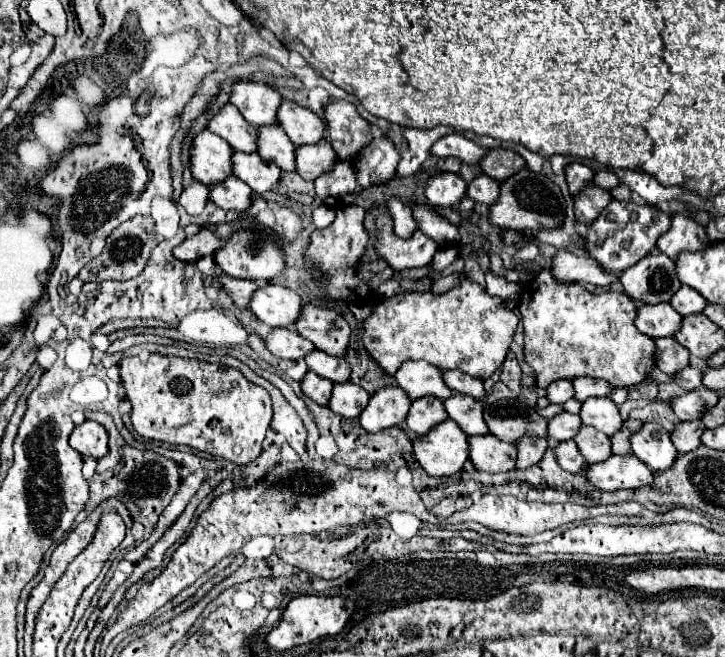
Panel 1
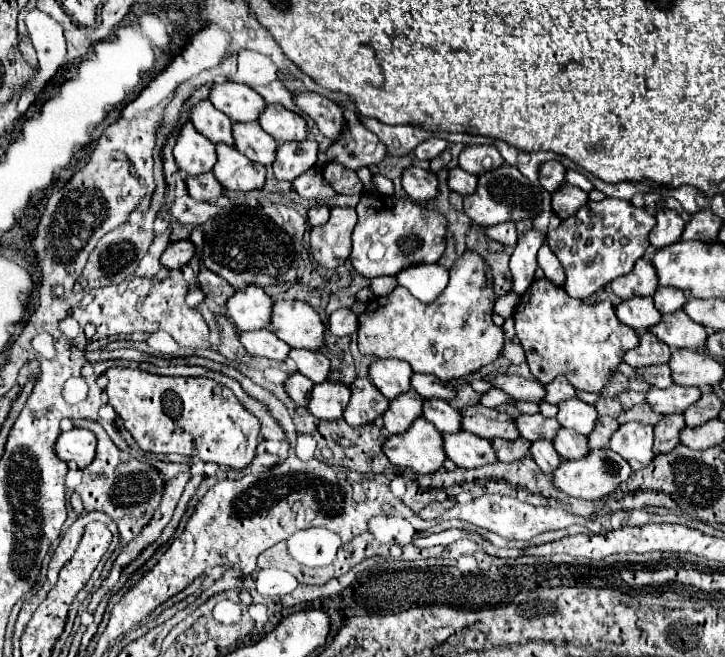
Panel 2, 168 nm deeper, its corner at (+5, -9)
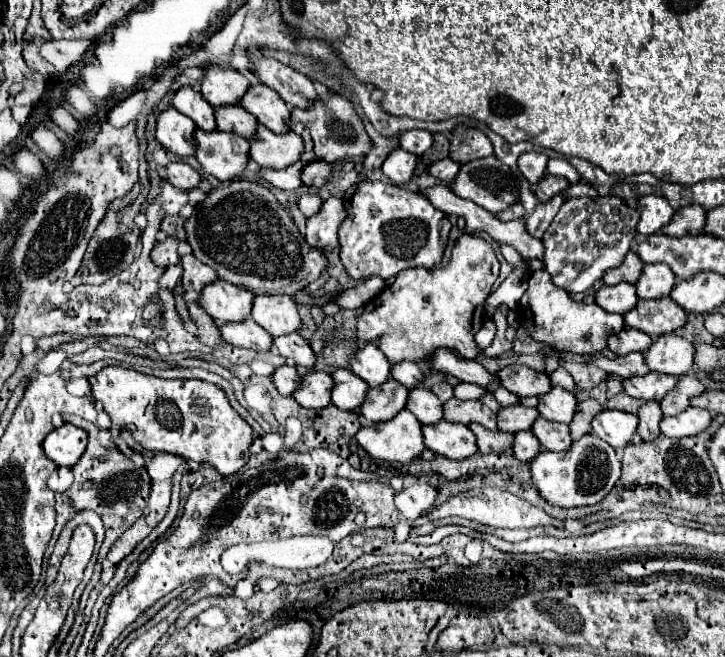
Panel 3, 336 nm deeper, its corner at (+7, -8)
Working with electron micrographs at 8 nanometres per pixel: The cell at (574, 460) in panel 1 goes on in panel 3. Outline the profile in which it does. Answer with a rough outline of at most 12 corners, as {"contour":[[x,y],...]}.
{"contour":[[518,432],[512,450],[528,464],[540,454],[540,440],[532,432]]}

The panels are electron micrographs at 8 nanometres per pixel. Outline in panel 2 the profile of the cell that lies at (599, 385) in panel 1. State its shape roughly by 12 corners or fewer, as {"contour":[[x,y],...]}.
{"contour":[[558,375],[544,385],[546,403],[558,405],[576,397],[576,389],[566,377]]}

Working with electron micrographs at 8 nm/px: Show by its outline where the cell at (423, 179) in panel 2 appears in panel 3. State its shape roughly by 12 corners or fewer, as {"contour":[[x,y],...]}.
{"contour":[[392,150],[382,172],[396,184],[412,180],[416,156]]}

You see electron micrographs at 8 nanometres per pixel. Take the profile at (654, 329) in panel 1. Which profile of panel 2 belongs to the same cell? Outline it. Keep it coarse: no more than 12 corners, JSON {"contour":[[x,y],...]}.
{"contour":[[634,295],[616,305],[616,317],[646,333],[660,311],[652,297]]}

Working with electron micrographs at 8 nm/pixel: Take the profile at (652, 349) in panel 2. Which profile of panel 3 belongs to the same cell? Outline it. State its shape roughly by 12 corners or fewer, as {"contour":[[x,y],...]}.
{"contour":[[632,328],[608,338],[616,356],[644,352],[652,338]]}

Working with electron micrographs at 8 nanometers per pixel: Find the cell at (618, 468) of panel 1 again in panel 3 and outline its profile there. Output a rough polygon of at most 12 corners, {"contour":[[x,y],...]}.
{"contour":[[594,434],[530,466],[542,498],[572,508],[600,502],[622,474]]}

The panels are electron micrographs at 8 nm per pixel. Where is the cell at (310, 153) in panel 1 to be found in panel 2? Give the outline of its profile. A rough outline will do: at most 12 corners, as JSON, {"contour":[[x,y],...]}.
{"contour":[[282,143],[272,163],[274,177],[292,181],[316,163],[318,143]]}

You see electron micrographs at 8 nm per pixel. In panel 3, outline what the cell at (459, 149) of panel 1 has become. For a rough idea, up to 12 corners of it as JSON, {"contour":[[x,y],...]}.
{"contour":[[426,130],[400,134],[400,148],[422,156],[432,146],[432,134]]}

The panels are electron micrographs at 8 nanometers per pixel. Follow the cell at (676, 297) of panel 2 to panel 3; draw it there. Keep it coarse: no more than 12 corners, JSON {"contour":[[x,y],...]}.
{"contour":[[646,264],[640,298],[666,298],[676,276],[666,264]]}

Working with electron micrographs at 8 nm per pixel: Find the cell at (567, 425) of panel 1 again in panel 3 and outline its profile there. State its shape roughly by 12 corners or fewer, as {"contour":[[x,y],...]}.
{"contour":[[522,404],[500,408],[498,428],[502,432],[532,430],[540,416],[536,408]]}

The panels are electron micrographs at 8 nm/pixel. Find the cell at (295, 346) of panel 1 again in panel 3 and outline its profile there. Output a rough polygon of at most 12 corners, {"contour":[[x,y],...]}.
{"contour":[[252,318],[220,324],[232,346],[266,352],[272,336]]}

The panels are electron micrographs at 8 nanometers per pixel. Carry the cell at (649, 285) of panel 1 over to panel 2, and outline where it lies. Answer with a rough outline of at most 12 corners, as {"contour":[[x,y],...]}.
{"contour":[[644,259],[610,283],[620,299],[654,295],[658,275]]}

